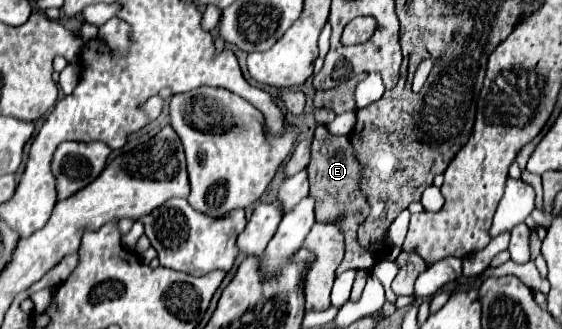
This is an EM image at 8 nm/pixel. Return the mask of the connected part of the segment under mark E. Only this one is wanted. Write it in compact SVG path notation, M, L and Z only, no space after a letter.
M318 125L312 141L312 159L308 163L308 179L310 179L310 193L316 195L316 221L336 221L346 235L346 255L338 267L338 273L346 269L370 269L374 265L374 255L366 247L356 241L358 225L368 217L370 205L366 193L360 189L362 165L354 155L354 147L350 137L336 137L330 135L326 125Z

